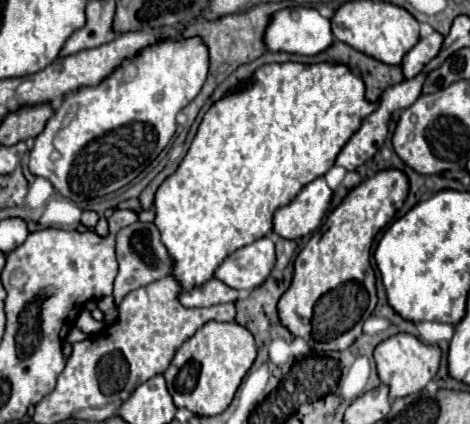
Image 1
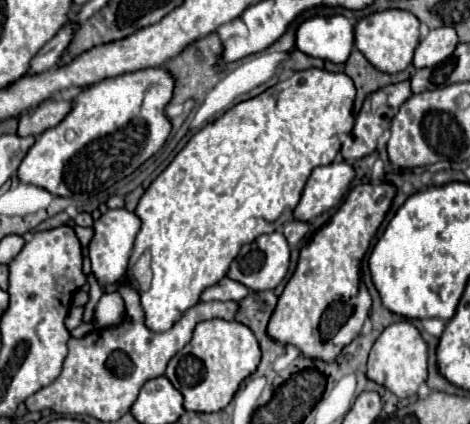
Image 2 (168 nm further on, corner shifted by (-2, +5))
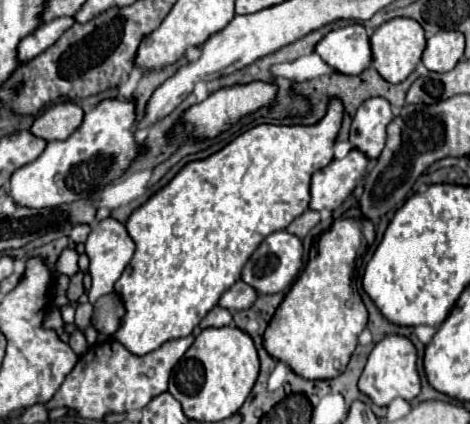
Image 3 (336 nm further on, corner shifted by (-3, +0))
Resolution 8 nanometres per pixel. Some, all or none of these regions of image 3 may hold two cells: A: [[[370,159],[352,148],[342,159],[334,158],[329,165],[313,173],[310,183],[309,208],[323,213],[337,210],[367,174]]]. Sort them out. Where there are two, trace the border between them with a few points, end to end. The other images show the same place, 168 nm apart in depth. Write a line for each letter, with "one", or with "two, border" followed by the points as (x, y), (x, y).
A: one

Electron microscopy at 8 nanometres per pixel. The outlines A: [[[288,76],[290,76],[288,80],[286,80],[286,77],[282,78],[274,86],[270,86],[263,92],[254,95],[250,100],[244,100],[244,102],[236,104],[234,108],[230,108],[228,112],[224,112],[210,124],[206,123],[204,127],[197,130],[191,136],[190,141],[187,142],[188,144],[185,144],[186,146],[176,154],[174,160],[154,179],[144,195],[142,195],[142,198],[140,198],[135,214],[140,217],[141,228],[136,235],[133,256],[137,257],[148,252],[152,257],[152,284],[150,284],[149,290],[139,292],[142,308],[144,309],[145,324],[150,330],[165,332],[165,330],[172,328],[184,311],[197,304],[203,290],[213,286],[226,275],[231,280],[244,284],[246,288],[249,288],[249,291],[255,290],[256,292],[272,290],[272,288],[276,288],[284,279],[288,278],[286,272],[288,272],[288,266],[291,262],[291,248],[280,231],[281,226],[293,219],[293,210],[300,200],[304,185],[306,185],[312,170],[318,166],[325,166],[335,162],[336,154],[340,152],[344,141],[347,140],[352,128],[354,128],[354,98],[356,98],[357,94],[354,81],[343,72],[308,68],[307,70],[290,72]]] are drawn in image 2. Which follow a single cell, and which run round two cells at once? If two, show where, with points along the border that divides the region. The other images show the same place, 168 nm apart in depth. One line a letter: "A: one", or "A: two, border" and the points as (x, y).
A: two, border (279, 230), (262, 233), (249, 241), (231, 260), (227, 274)

